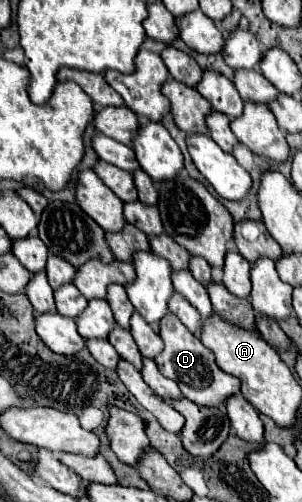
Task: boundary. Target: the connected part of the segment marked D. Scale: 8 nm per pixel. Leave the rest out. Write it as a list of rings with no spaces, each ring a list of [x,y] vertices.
[[[168,313],[162,321],[160,321],[160,337],[164,341],[164,349],[154,357],[156,367],[160,369],[160,373],[172,381],[176,381],[176,385],[180,387],[182,395],[190,401],[194,401],[196,405],[204,405],[204,407],[218,407],[222,405],[230,395],[240,393],[240,383],[238,379],[234,379],[232,375],[226,375],[214,359],[214,353],[202,345],[202,341],[192,335],[182,321]]]

